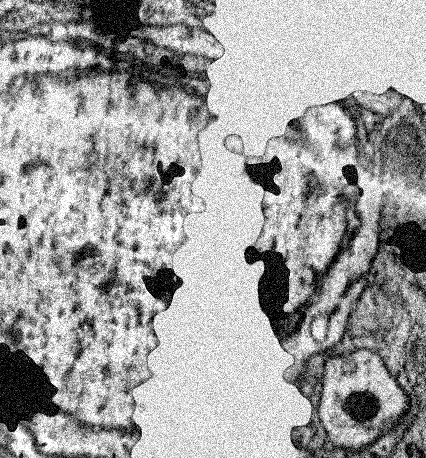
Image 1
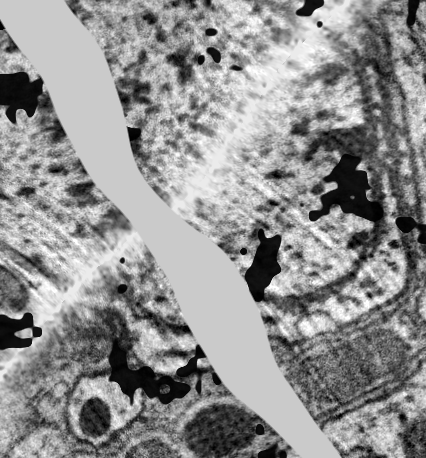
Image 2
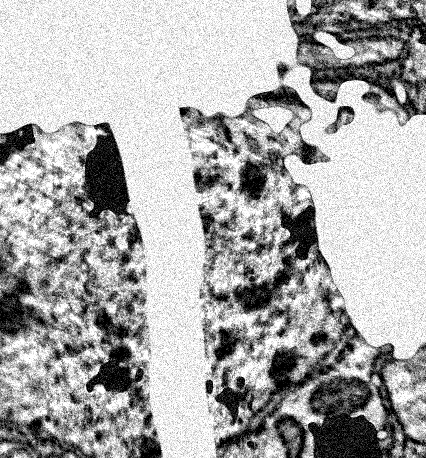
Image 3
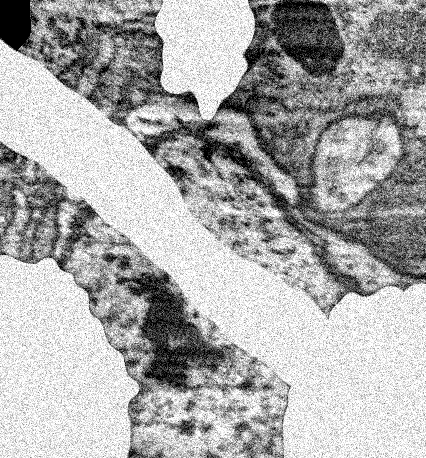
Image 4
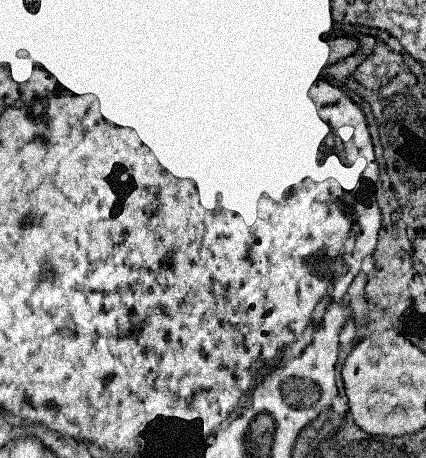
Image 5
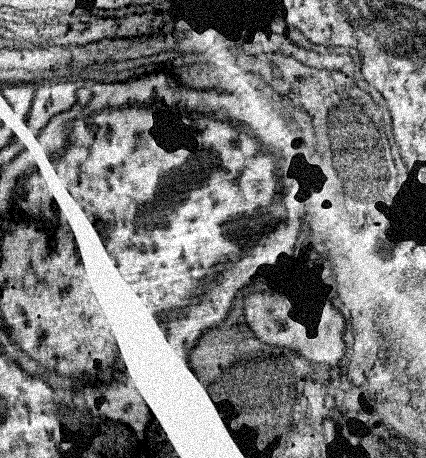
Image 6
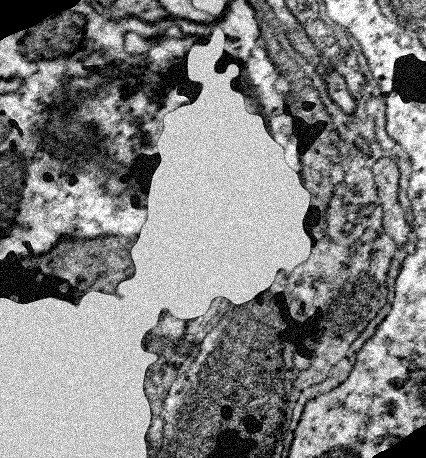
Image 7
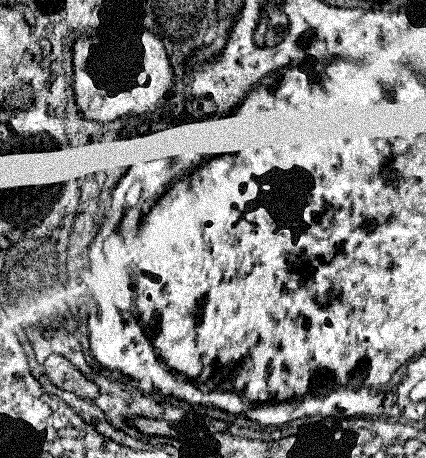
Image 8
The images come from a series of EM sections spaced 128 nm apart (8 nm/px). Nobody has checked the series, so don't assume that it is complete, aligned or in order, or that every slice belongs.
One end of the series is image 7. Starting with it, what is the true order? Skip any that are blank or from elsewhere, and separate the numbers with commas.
7, 6, 4, 8, 2, 1, 5, 3

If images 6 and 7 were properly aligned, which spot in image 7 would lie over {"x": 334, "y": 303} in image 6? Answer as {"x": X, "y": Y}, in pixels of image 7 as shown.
{"x": 201, "y": 351}

